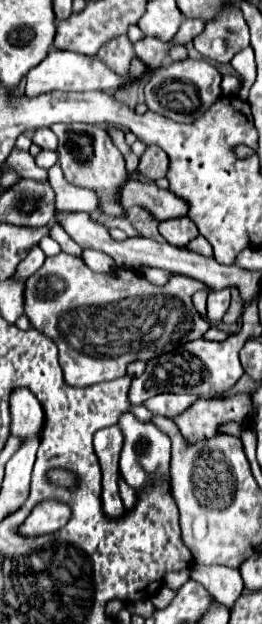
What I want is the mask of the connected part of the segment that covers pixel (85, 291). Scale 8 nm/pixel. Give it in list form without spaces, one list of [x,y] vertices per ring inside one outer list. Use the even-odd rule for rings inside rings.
[[[61,252],[47,258],[37,274],[25,280],[25,316],[35,330],[49,336],[57,344],[59,364],[63,368],[65,382],[73,387],[87,387],[125,376],[127,364],[157,358],[169,352],[171,344],[179,346],[201,338],[209,328],[209,322],[205,322],[191,304],[193,292],[199,290],[211,292],[199,280],[179,274],[171,276],[165,286],[153,286],[143,276],[139,276],[139,272],[125,268],[99,274],[89,270],[81,258]]]

